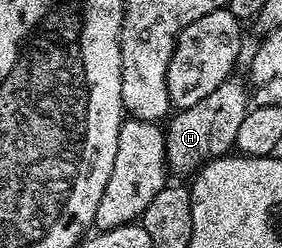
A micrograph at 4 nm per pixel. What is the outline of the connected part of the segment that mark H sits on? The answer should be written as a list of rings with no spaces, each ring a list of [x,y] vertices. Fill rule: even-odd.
[[[237,75],[227,77],[223,85],[216,87],[216,91],[208,95],[208,99],[200,99],[200,103],[192,103],[192,107],[177,110],[165,122],[164,161],[173,172],[175,169],[178,173],[193,174],[207,161],[231,152],[236,131],[240,129],[240,123],[244,121],[252,105],[247,82],[243,81]]]

